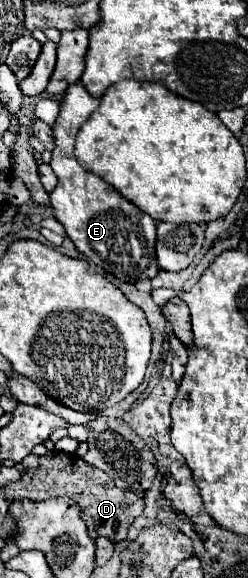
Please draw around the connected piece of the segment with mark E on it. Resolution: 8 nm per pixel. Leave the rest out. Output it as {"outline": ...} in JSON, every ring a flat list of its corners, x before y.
{"outline":[[80,82,70,84,66,88,60,104,60,114,52,126,54,150,52,150,50,166,58,176,58,184,50,194,50,202,56,220,62,222,68,238,96,266,114,274,122,282,138,282,138,280,154,278,158,272,158,262,154,252,156,220,150,214,142,212,136,204,126,200,120,192,112,190,112,186,104,182,100,176,92,174,90,170,84,170,74,156,76,134,98,106,100,106,100,98,90,96]]}

